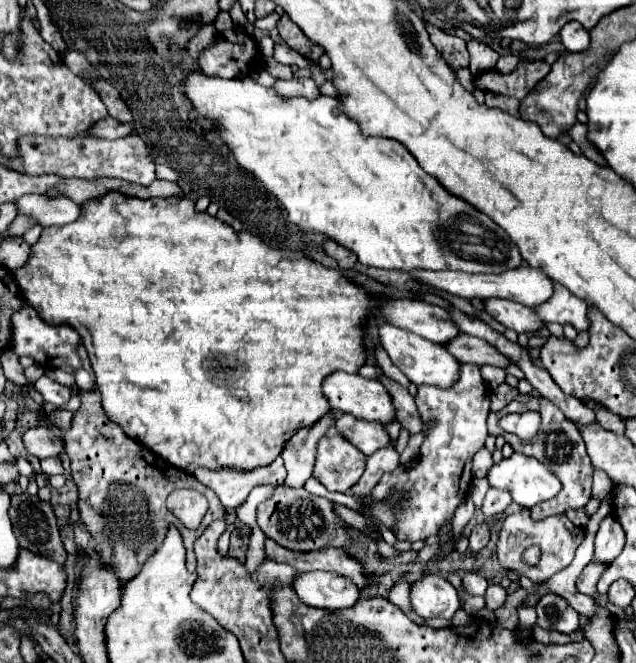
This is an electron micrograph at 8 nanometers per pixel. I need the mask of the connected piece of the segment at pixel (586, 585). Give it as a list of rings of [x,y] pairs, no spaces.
[[[590,562],[590,564],[584,568],[584,572],[578,576],[578,580],[576,580],[576,588],[578,588],[578,592],[582,592],[582,594],[594,598],[594,596],[598,594],[598,592],[596,592],[598,578],[602,576],[604,570],[606,570],[606,568],[604,568],[602,564],[592,564],[592,562]]]

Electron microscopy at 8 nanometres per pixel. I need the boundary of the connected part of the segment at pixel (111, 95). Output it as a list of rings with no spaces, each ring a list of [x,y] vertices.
[[[100,78],[100,80],[96,80],[92,86],[96,86],[96,92],[100,94],[100,98],[102,98],[102,102],[106,104],[106,108],[108,108],[108,112],[110,112],[112,118],[116,118],[116,120],[120,120],[120,122],[132,122],[130,108],[128,108],[126,102],[122,100],[120,92],[118,92],[108,80]]]

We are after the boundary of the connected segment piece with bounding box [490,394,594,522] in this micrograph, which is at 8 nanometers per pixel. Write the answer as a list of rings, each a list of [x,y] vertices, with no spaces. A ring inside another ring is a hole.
[[[518,394],[506,408],[502,408],[500,412],[502,414],[510,414],[510,412],[526,412],[526,410],[536,410],[542,414],[542,424],[540,424],[540,430],[538,434],[532,438],[532,440],[518,440],[514,436],[508,436],[504,434],[502,430],[494,430],[490,432],[492,436],[504,436],[506,442],[514,448],[514,452],[522,452],[522,454],[528,454],[528,456],[534,456],[536,460],[540,460],[542,464],[550,466],[552,472],[556,472],[556,476],[560,476],[562,480],[562,492],[548,500],[548,502],[542,502],[542,504],[536,504],[532,510],[530,510],[530,516],[532,520],[540,522],[548,516],[556,516],[556,514],[564,514],[568,508],[584,508],[588,504],[588,500],[592,498],[592,472],[594,472],[594,466],[592,462],[588,460],[588,454],[586,454],[586,446],[584,446],[584,440],[580,436],[580,430],[576,428],[576,424],[572,424],[572,420],[568,420],[560,408],[556,408],[550,400],[542,398],[542,396],[524,396],[524,394]]]

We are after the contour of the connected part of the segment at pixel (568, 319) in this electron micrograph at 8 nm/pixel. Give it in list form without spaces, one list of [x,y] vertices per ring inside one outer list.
[[[556,284],[556,296],[548,300],[548,304],[540,304],[540,308],[534,308],[538,316],[544,322],[558,322],[558,324],[572,324],[578,332],[590,330],[590,320],[588,320],[588,306],[572,296],[562,284]]]

